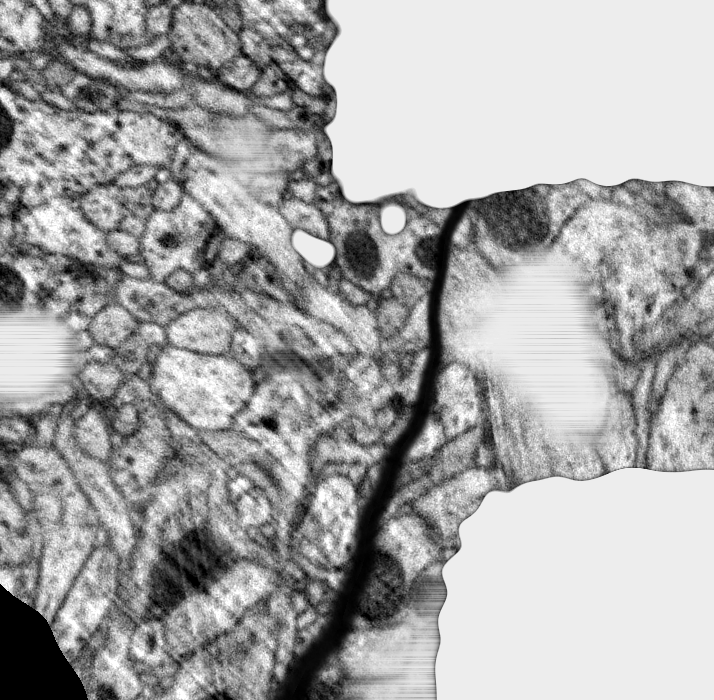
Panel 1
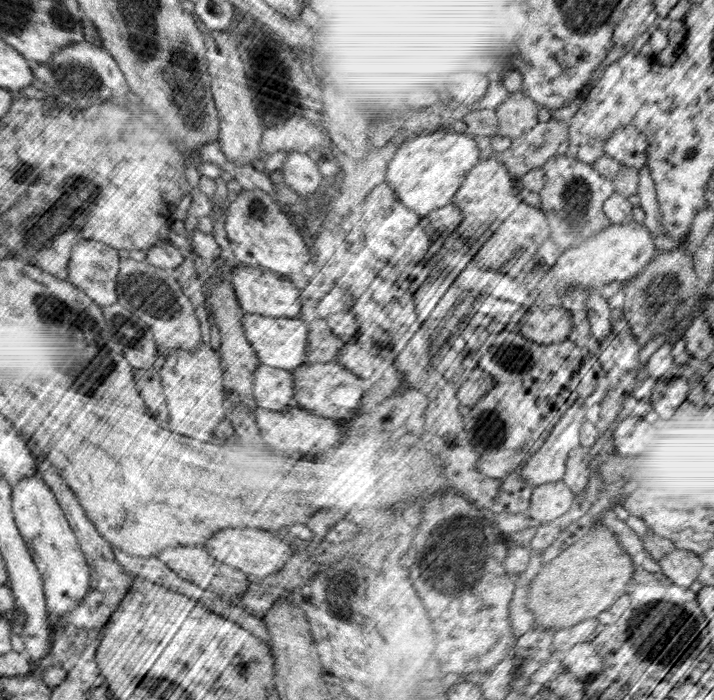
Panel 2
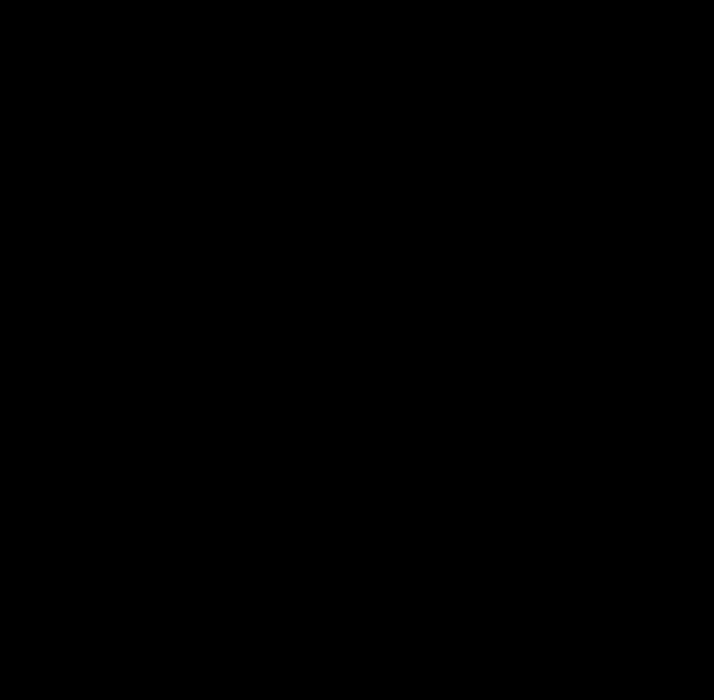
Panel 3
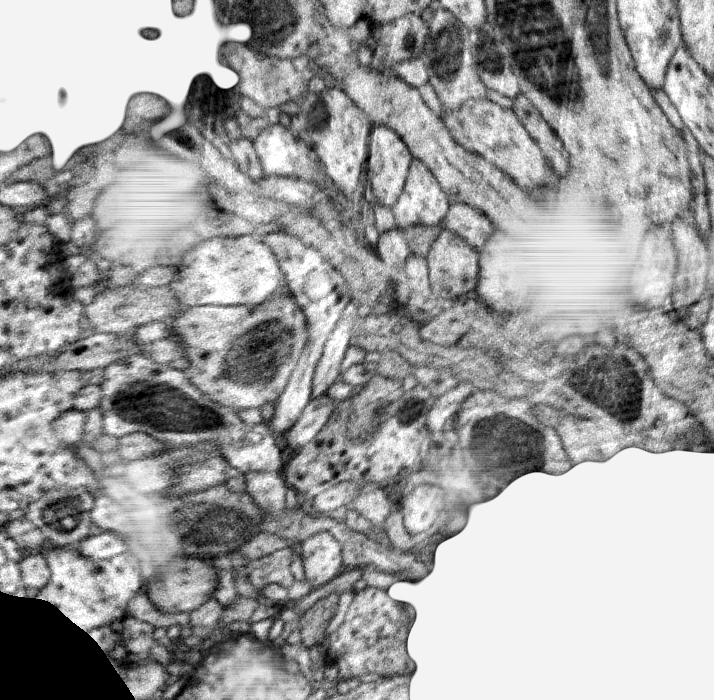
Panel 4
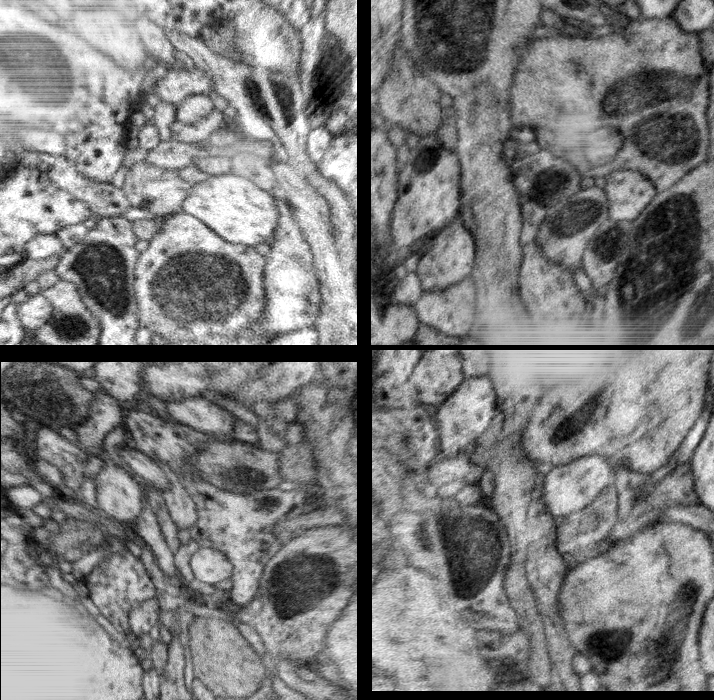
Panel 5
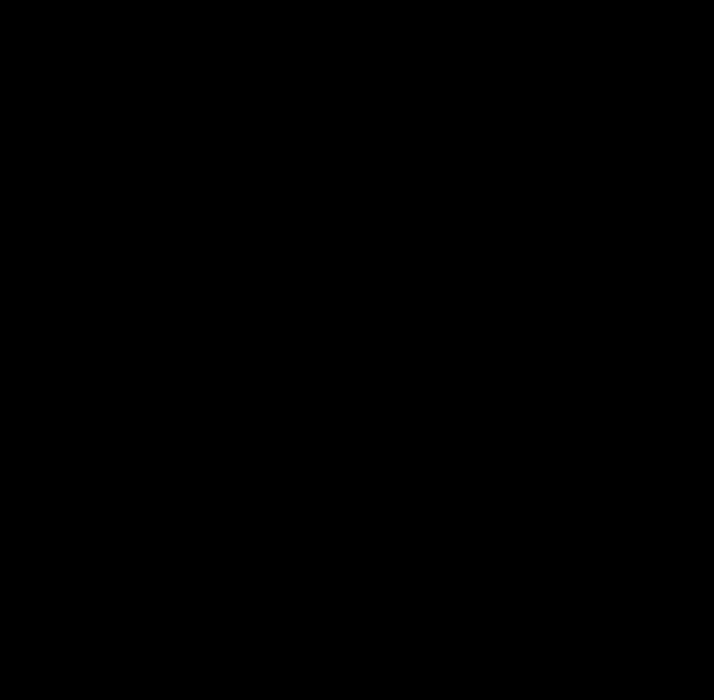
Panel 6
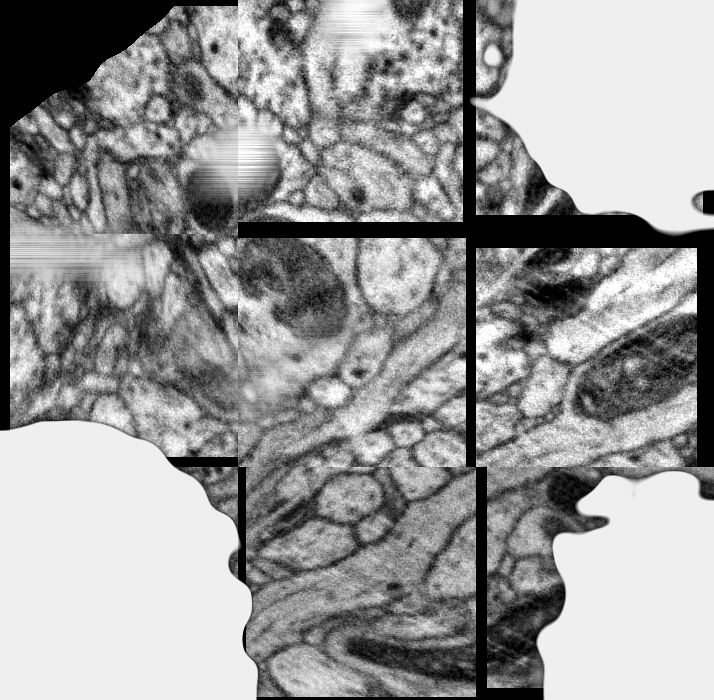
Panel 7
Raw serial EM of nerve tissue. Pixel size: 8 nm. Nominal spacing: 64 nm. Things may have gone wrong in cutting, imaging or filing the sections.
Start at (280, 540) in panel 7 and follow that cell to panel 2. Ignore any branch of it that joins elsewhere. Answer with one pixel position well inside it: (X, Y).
(289, 435)

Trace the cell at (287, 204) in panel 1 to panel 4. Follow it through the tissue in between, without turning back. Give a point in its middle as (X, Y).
(312, 420)

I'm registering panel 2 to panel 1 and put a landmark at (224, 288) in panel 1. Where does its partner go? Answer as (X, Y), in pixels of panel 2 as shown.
(516, 217)

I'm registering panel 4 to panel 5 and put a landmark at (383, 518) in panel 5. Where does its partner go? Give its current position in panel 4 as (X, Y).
(510, 395)

